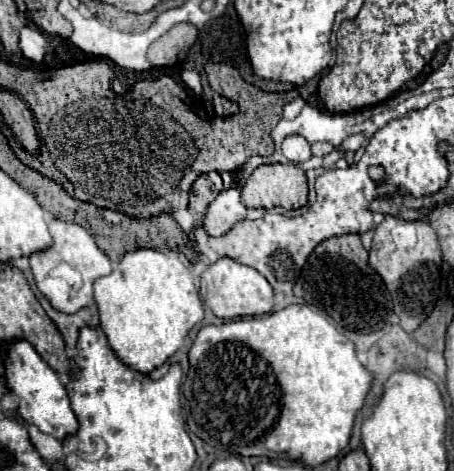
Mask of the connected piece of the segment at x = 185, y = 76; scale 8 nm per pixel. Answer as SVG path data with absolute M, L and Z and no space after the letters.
M183 70L181 72L181 80L195 92L201 94L201 76L194 70Z

